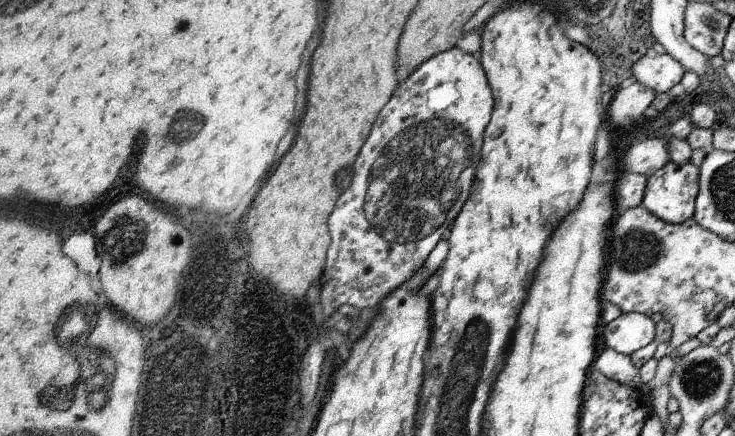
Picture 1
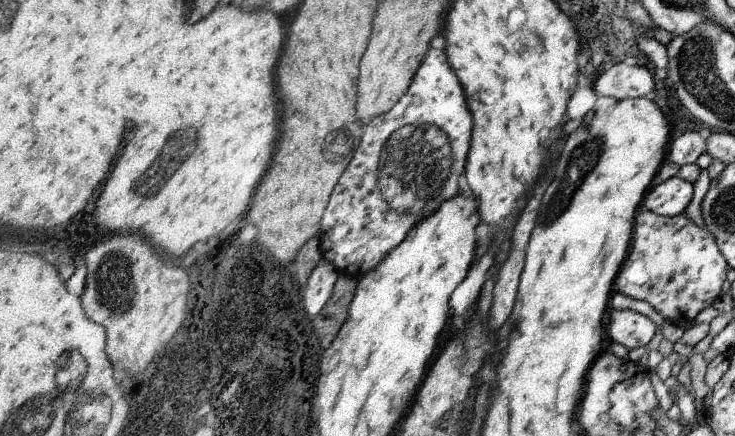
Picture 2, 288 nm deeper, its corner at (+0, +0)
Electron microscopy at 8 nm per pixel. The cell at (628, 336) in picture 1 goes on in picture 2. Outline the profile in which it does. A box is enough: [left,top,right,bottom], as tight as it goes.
[607,310,659,350]

